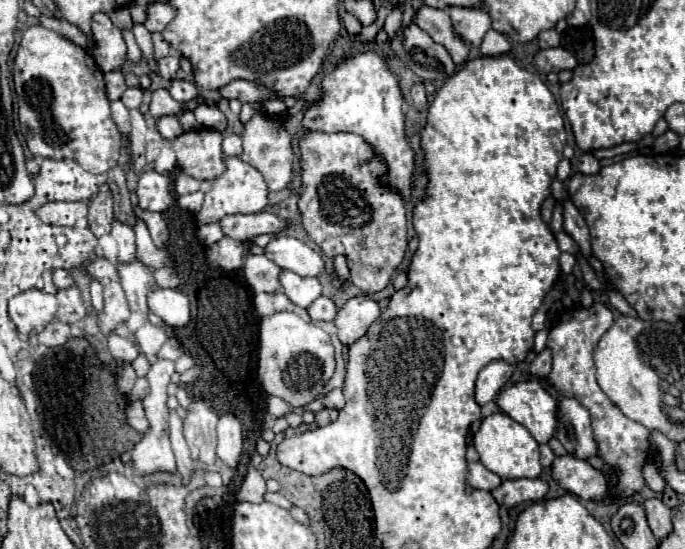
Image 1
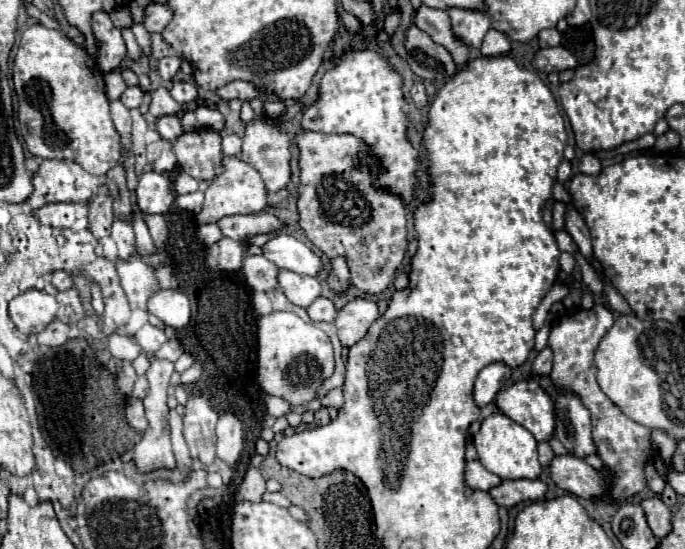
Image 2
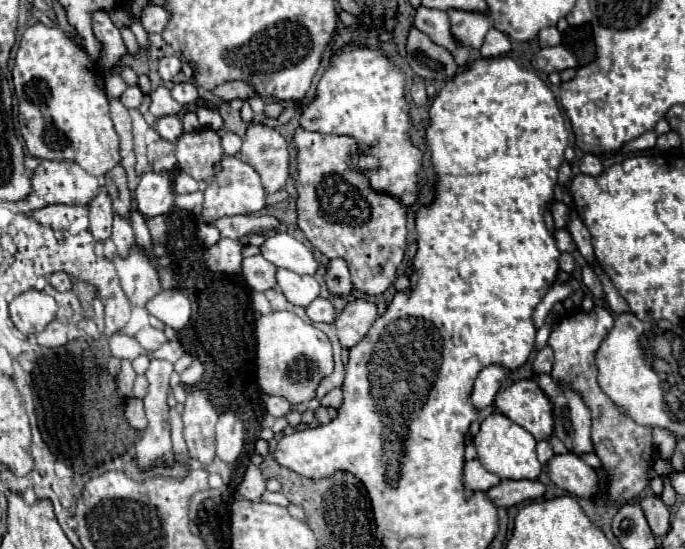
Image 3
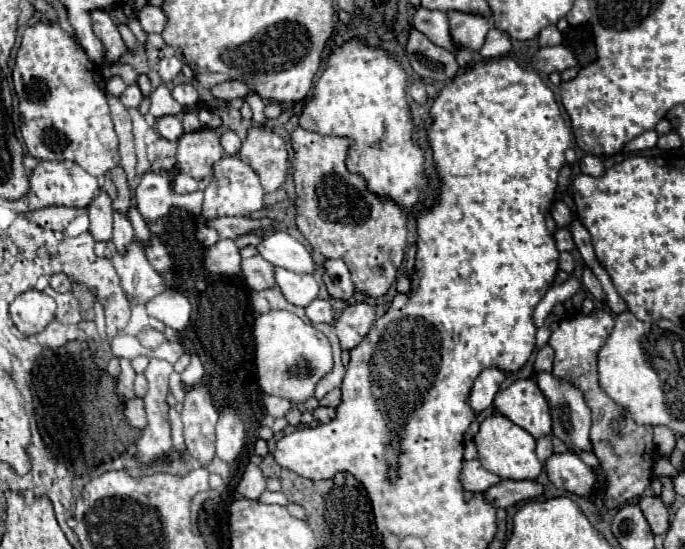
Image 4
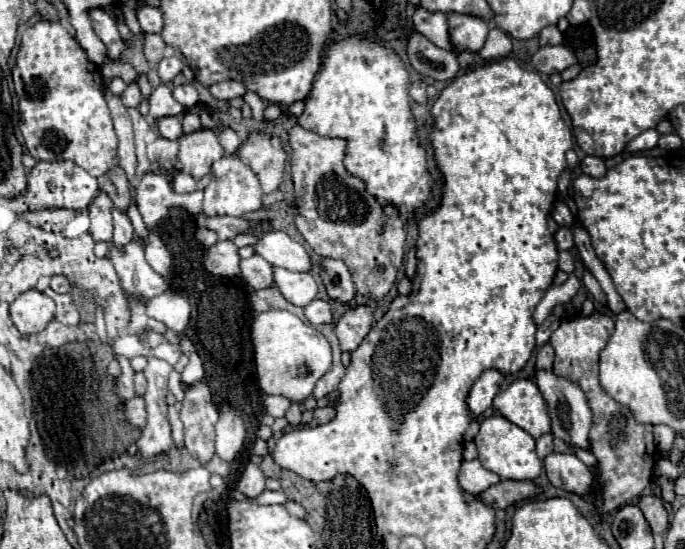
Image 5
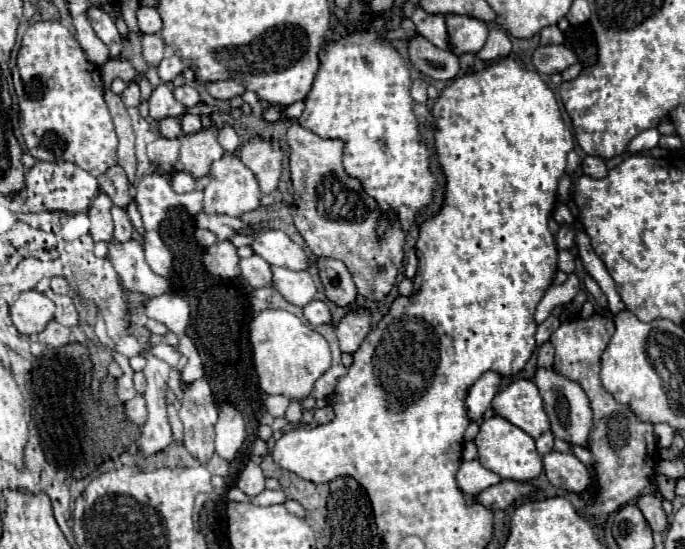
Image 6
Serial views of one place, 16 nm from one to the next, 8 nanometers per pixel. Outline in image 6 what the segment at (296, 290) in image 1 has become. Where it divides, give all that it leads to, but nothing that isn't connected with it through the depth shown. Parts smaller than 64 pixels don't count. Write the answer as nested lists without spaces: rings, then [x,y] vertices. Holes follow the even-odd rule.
[[[272,266],[272,286],[282,294],[284,300],[294,306],[306,306],[310,300],[314,300],[316,294],[316,284],[312,276],[304,270],[296,272]]]

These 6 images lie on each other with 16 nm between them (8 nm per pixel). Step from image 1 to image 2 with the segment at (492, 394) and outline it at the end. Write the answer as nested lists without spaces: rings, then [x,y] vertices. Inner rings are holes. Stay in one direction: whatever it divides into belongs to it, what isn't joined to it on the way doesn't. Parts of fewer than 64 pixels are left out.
[[[504,364],[486,366],[478,374],[476,384],[474,384],[474,404],[478,408],[488,406],[496,398],[498,390],[502,388],[502,384],[510,378],[510,374],[512,374],[512,370],[508,366],[504,366]]]

